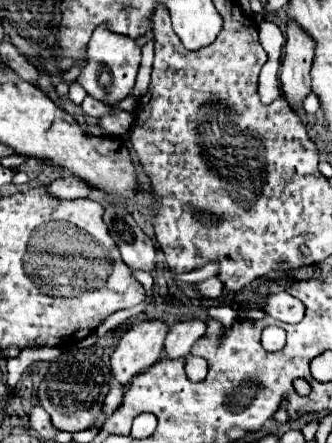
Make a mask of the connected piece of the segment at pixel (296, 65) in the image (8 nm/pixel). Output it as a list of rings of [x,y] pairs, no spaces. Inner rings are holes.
[[[286,23],[284,61],[280,67],[280,83],[290,105],[302,103],[310,93],[310,67],[314,59],[314,39],[296,23]]]

